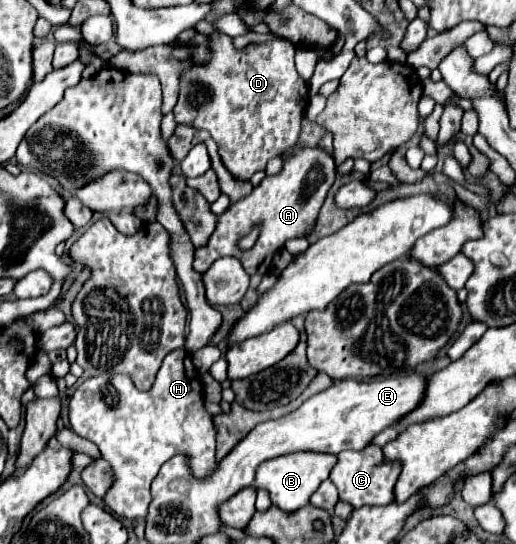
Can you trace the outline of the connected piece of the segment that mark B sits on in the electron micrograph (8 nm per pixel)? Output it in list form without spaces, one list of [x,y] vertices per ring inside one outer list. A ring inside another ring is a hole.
[[[294,452],[288,456],[278,456],[266,460],[256,470],[254,486],[262,488],[270,494],[274,506],[284,512],[296,512],[298,508],[308,504],[308,498],[318,490],[318,486],[330,476],[332,466],[336,464],[336,456],[330,454],[316,454],[316,452]]]

